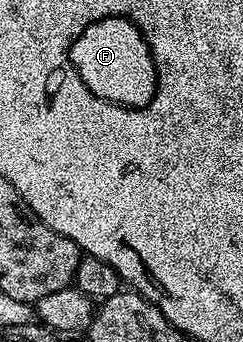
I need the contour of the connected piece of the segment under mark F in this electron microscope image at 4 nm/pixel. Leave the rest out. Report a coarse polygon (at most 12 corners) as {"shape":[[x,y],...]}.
{"shape":[[121,16],[90,22],[70,62],[93,94],[143,110],[149,44]]}

